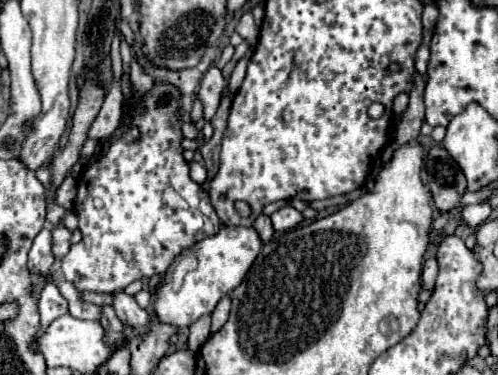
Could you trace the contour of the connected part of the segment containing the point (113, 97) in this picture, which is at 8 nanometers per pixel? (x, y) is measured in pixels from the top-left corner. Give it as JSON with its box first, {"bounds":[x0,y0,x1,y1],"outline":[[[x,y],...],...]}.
{"bounds":[88,32,122,139],"outline":[[[114,32],[111,44],[110,56],[112,59],[114,83],[112,89],[108,91],[104,105],[94,119],[88,137],[90,139],[106,139],[120,123],[120,111],[122,111],[122,58],[120,55],[120,38],[117,32]]]}

